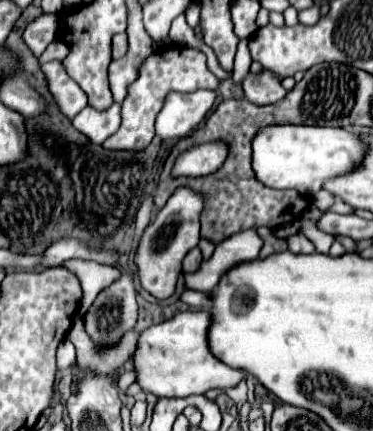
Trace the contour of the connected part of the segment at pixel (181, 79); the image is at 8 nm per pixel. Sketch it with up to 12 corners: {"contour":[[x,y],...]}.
{"contour":[[158,49],[138,67],[108,149],[146,149],[170,91],[216,89],[202,51]]}

